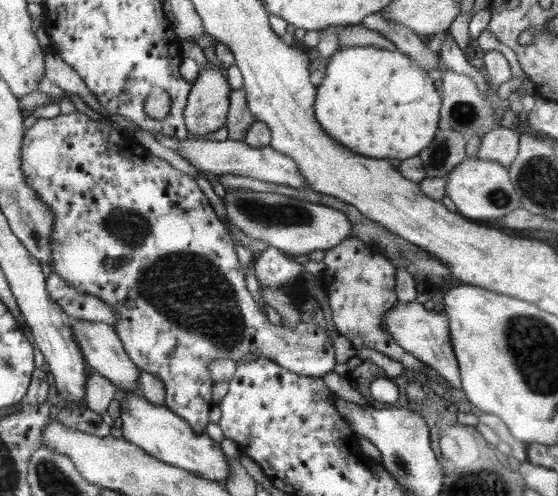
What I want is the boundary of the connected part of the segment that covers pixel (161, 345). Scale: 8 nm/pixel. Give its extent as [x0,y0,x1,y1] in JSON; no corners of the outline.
[21,112,336,431]

